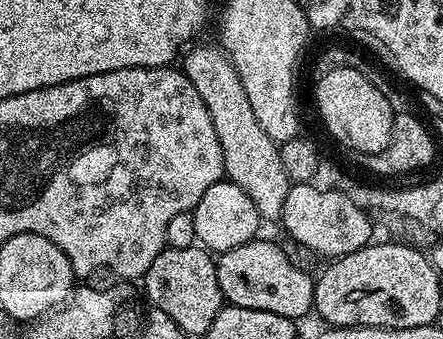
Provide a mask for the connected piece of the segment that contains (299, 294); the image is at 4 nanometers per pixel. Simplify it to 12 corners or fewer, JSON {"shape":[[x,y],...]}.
{"shape":[[258,237],[215,262],[228,306],[301,321],[314,276]]}

